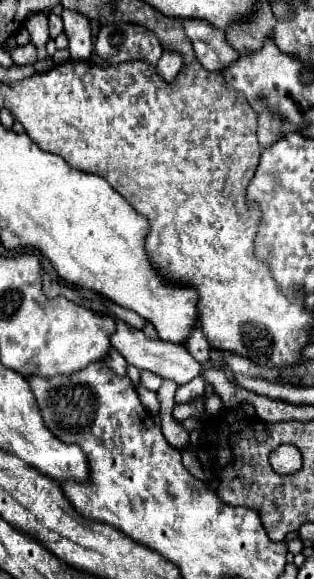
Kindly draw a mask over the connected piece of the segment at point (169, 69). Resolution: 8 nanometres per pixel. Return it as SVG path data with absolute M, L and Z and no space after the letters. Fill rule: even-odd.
M164 51L156 67L158 67L158 71L160 71L160 77L164 77L166 81L172 81L172 79L178 75L178 71L184 67L184 59L182 59L182 55L178 55L178 53Z

